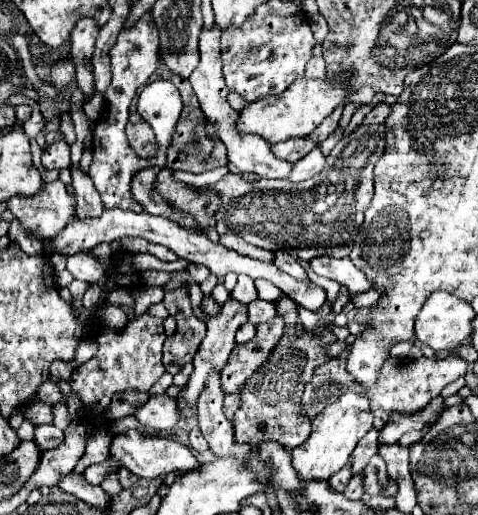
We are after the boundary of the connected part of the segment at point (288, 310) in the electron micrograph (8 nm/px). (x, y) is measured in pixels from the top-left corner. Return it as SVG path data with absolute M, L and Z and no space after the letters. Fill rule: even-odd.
M282 295L276 301L278 315L284 319L284 335L278 341L278 345L272 349L270 357L262 363L262 369L246 381L246 385L240 391L240 407L234 413L234 429L236 439L248 445L256 445L260 441L272 439L280 441L286 447L298 447L310 437L310 425L312 419L300 415L302 411L302 393L306 383L312 381L312 373L318 365L324 365L330 361L326 353L326 345L332 345L336 341L336 335L332 333L334 325L334 313L330 301L326 301L324 309L318 309L318 325L312 331L298 331L298 309L294 301L290 301L286 295Z

